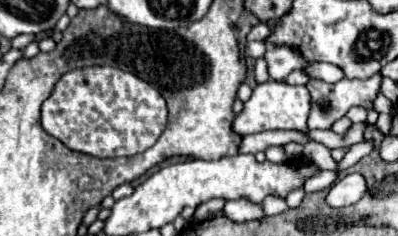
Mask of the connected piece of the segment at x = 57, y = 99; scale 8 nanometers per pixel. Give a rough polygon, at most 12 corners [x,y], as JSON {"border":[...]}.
{"border":[[116,67],[66,73],[42,127],[104,159],[150,149],[166,101]]}

